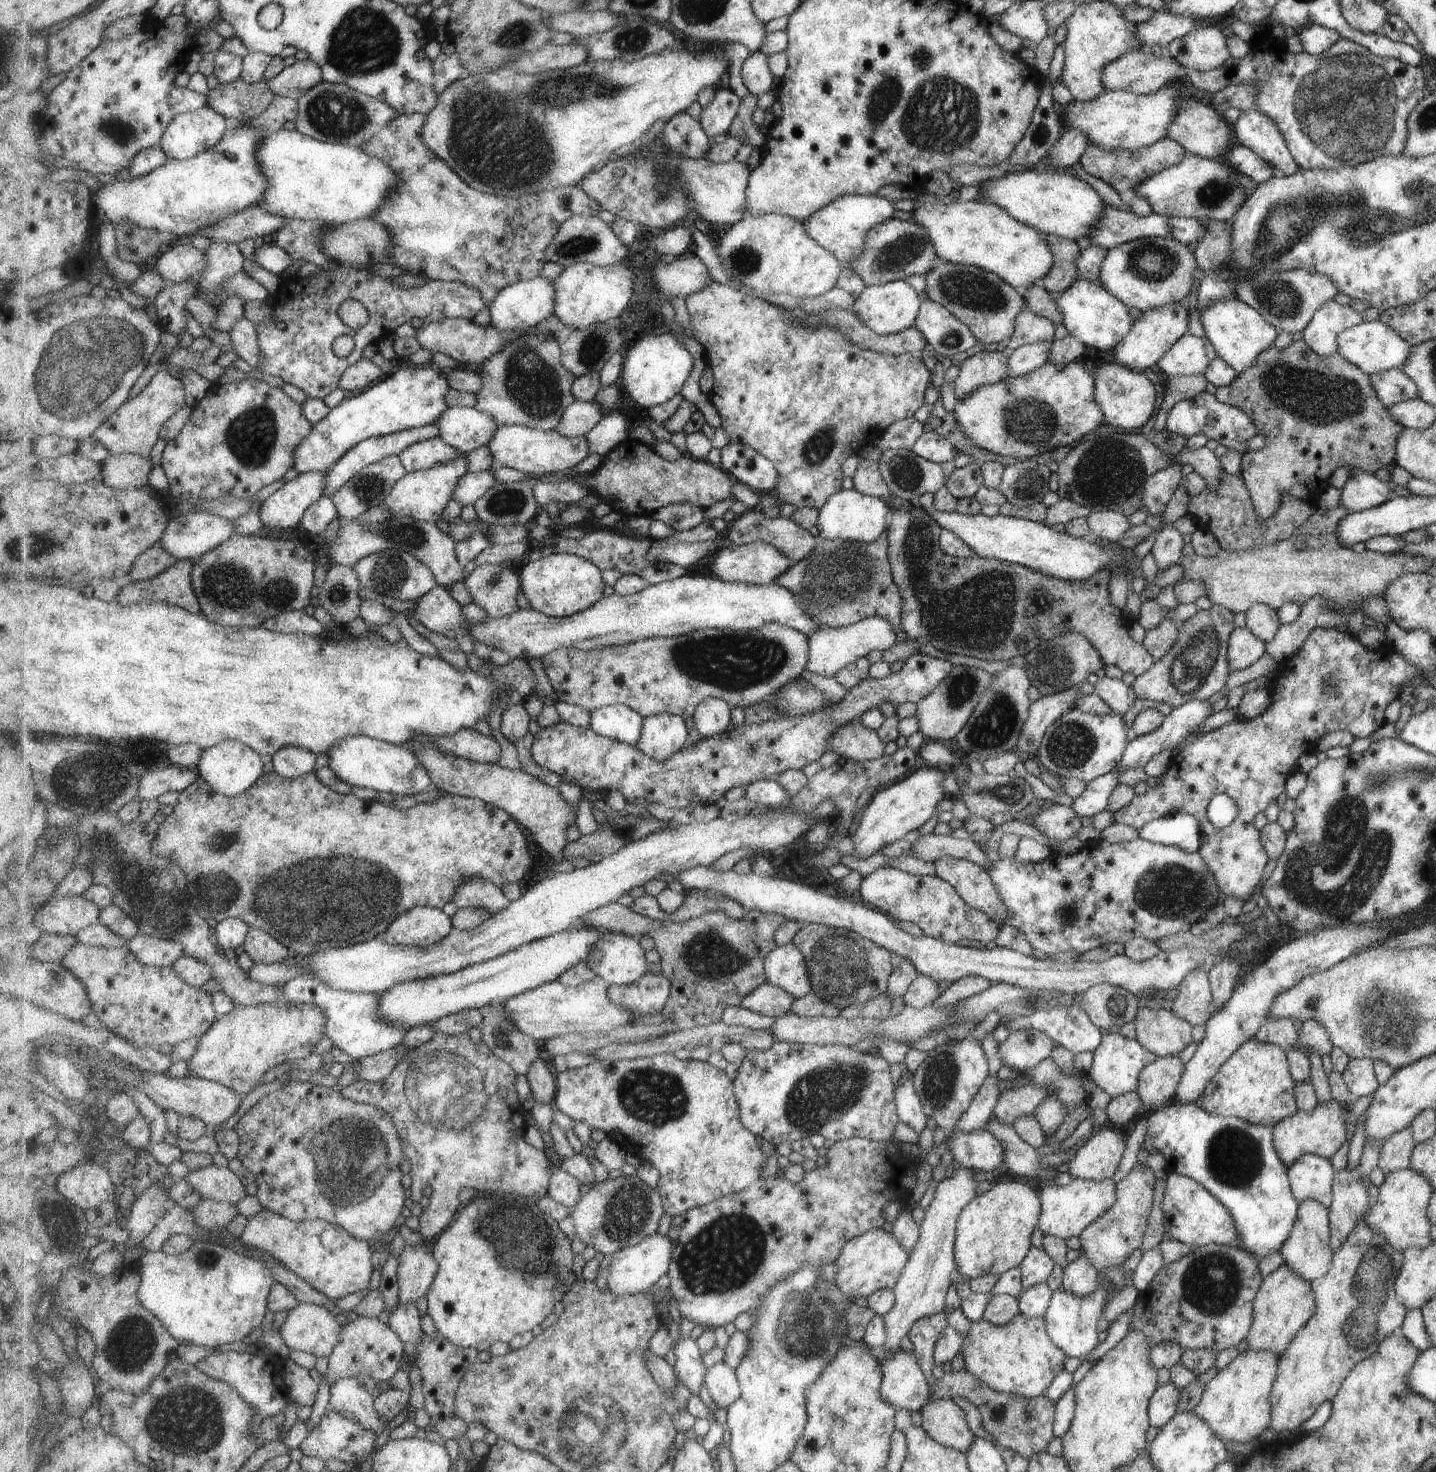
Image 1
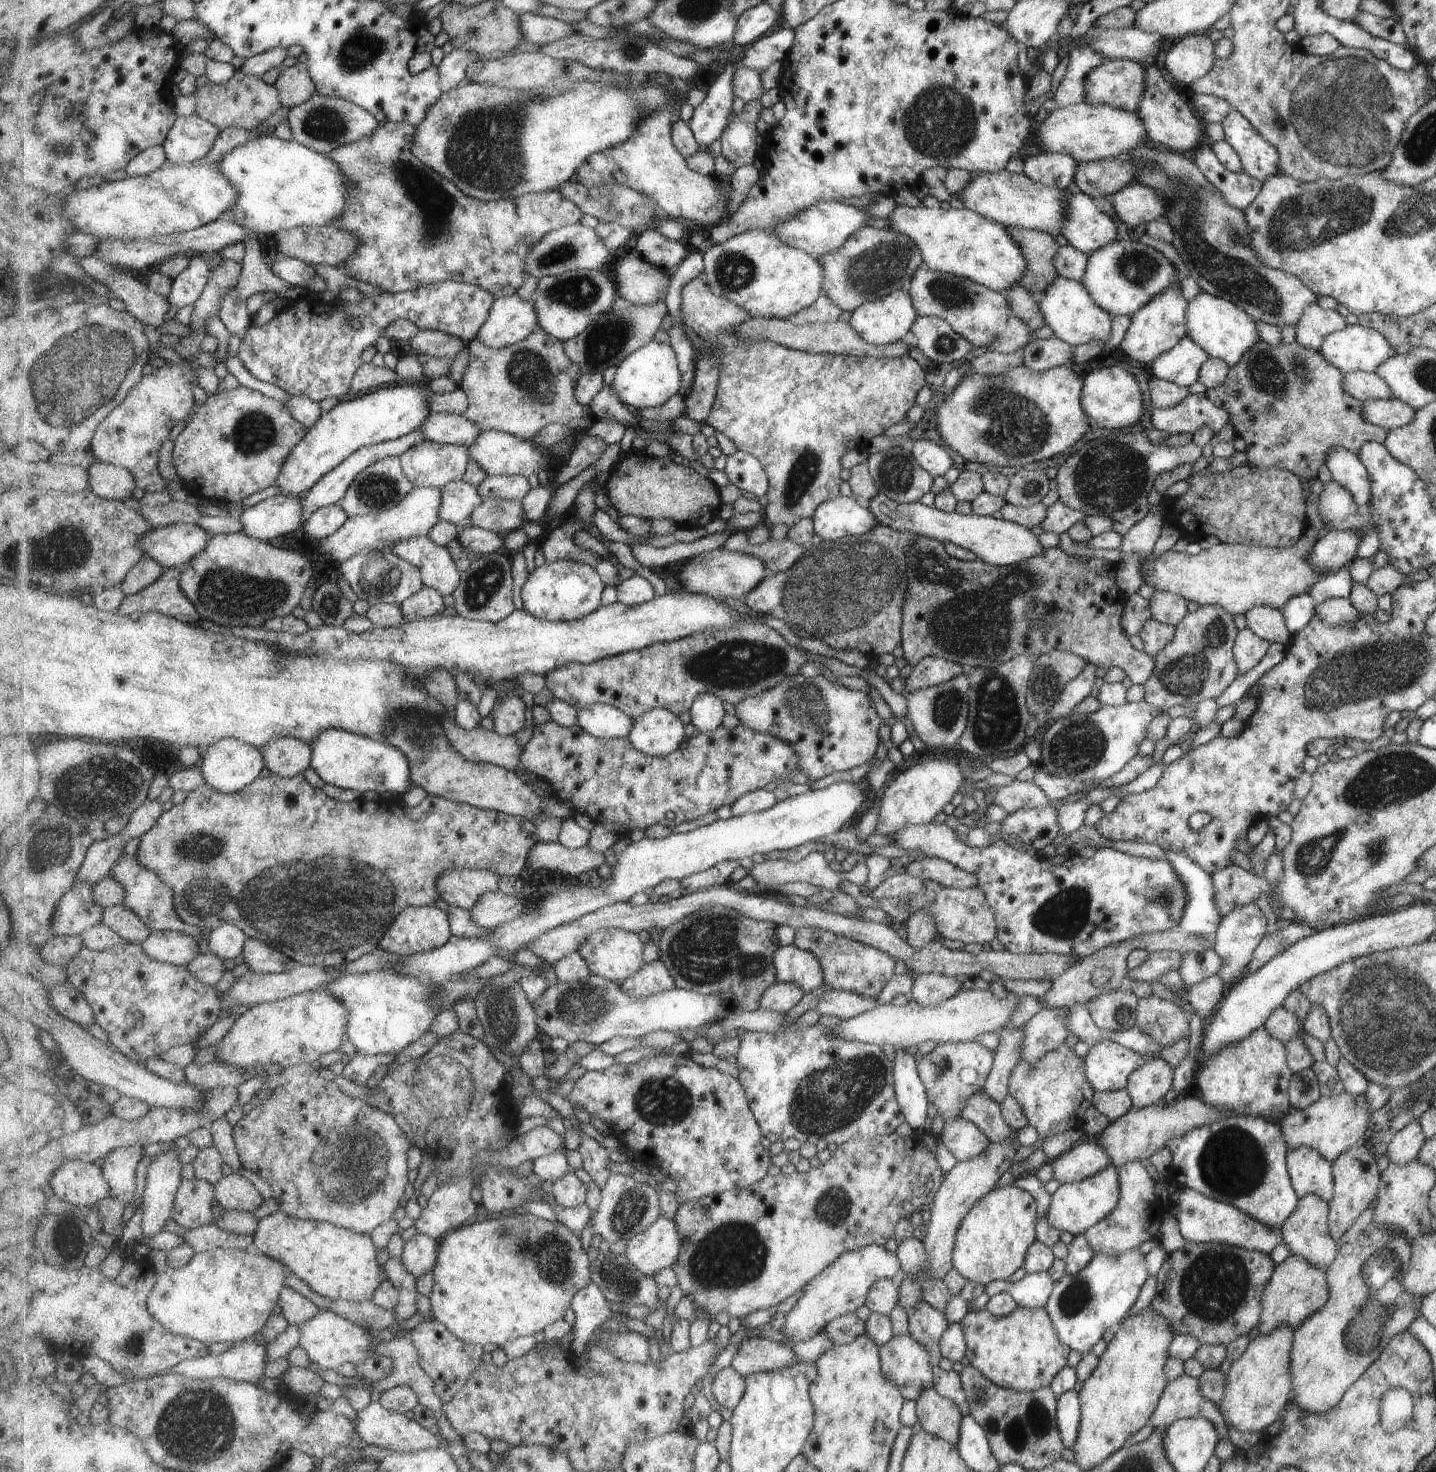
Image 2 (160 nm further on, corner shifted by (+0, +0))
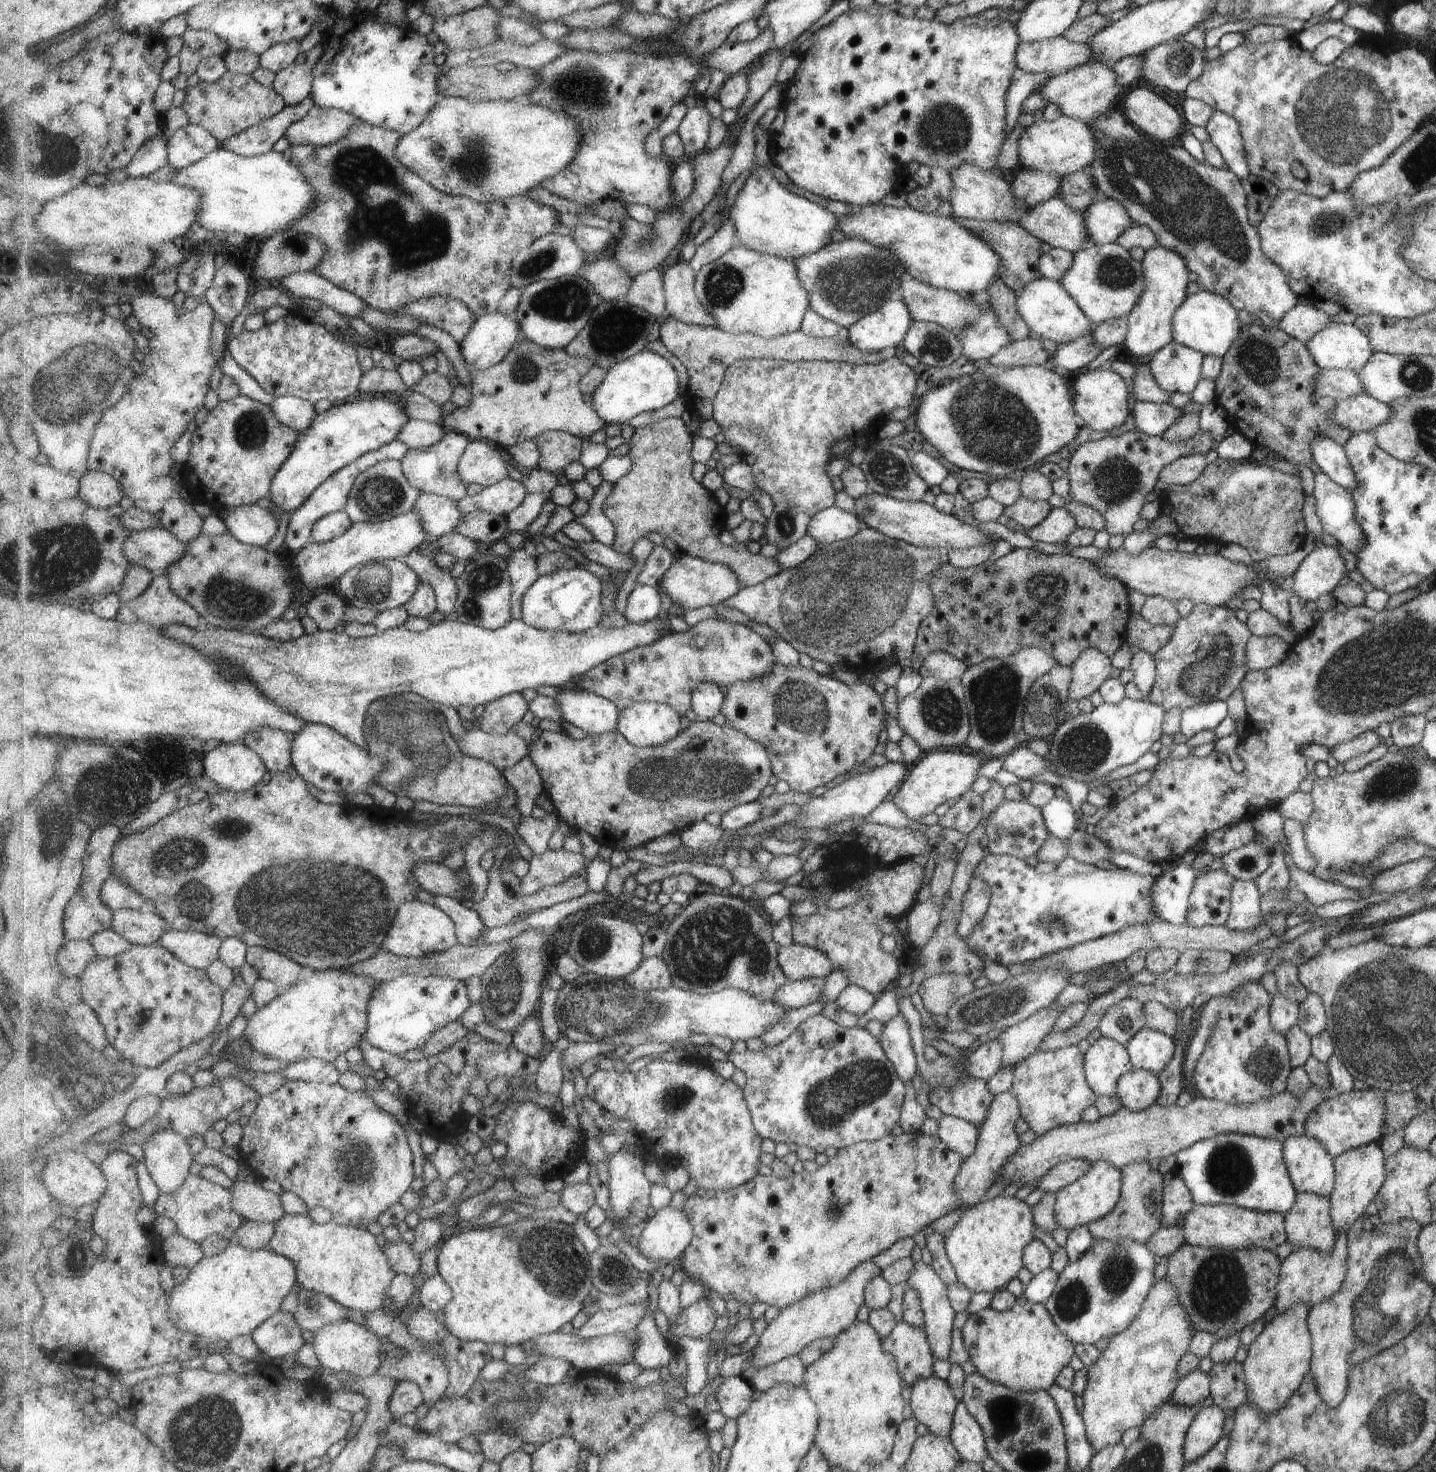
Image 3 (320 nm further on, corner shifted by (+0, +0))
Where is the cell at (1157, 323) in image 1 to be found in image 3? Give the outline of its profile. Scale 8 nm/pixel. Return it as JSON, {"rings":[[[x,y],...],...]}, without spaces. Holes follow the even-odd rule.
{"rings":[[[1151,247],[1144,251],[1140,263],[1145,268],[1145,284],[1137,303],[1126,316],[1128,329],[1121,343],[1127,356],[1135,359],[1139,356],[1152,356],[1164,344],[1173,340],[1172,318],[1186,298],[1187,292],[1187,258],[1179,256],[1178,252],[1165,247]]]}

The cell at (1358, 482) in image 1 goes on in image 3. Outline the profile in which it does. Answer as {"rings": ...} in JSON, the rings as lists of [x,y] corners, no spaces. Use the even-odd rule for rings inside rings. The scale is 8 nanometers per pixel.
{"rings":[[[1315,435],[1310,448],[1313,462],[1323,474],[1344,489],[1353,488],[1353,484],[1356,484],[1355,477],[1342,446],[1328,436]]]}

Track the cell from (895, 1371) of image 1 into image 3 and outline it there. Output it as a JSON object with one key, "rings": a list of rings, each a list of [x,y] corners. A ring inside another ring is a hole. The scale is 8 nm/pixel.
{"rings":[[[898,1321],[883,1339],[882,1347],[895,1357],[898,1372],[902,1373],[905,1384],[911,1386],[915,1380],[932,1375],[935,1358],[930,1351],[924,1327]]]}

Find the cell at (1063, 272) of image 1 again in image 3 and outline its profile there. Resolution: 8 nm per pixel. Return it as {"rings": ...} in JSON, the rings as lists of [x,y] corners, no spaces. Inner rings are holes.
{"rings":[[[953,218],[955,221],[959,220],[959,224],[963,224],[965,228],[987,242],[1001,257],[1001,267],[998,268],[997,278],[1001,279],[1003,284],[1006,284],[1007,288],[1010,288],[1016,294],[1030,280],[1038,279],[1041,276],[1038,272],[1038,260],[1041,254],[1043,254],[1045,247],[1039,238],[1031,236],[1027,230],[1022,229],[1017,223],[1011,221],[991,222],[977,219]]]}

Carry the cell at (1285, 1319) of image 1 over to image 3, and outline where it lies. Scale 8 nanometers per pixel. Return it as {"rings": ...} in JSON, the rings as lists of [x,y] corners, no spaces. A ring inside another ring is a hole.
{"rings":[[[1339,1231],[1335,1240],[1335,1250],[1329,1254],[1320,1253],[1314,1248],[1297,1248],[1283,1259],[1279,1268],[1278,1295],[1275,1296],[1275,1310],[1286,1311],[1295,1303],[1304,1302],[1308,1308],[1328,1299],[1339,1290],[1346,1276],[1346,1233]]]}

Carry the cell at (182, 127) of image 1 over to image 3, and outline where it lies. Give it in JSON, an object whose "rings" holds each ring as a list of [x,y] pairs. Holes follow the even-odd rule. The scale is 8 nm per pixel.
{"rings":[[[189,123],[169,135],[168,162],[176,170],[189,167],[221,146],[222,142],[212,132]]]}

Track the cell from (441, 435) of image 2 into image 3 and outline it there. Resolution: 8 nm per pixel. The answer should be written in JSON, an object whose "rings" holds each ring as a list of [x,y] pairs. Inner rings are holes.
{"rings":[[[409,419],[397,439],[403,441],[410,449],[427,448],[437,444],[448,430],[442,423]]]}

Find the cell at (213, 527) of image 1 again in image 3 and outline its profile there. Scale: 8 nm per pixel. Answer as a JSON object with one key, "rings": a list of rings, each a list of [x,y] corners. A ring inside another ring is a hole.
{"rings":[[[155,527],[131,532],[124,553],[132,566],[139,565],[154,574],[161,574],[186,554],[186,548],[187,543],[179,540],[172,532]]]}

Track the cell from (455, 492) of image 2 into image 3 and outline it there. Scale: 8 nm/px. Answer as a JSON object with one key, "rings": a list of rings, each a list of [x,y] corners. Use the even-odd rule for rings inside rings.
{"rings":[[[422,493],[414,508],[421,513],[423,528],[436,538],[453,532],[463,518],[458,502],[444,496]]]}

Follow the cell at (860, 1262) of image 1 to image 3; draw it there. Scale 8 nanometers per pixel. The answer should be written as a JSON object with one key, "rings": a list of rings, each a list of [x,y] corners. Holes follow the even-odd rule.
{"rings":[[[871,1260],[862,1262],[835,1286],[810,1294],[790,1307],[780,1310],[778,1317],[767,1325],[759,1337],[757,1345],[753,1348],[753,1354],[749,1357],[750,1362],[762,1369],[787,1357],[799,1355],[814,1340],[836,1337],[854,1322],[857,1308],[865,1299],[866,1284],[880,1272],[881,1270]]]}

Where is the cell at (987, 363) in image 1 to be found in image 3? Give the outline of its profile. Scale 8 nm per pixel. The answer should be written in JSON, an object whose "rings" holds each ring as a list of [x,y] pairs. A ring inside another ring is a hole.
{"rings":[[[1035,336],[1003,345],[987,360],[989,365],[1000,367],[1043,366],[1049,354]]]}

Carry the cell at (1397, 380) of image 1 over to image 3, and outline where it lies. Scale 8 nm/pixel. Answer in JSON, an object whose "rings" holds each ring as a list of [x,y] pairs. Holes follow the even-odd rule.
{"rings":[[[1322,369],[1314,380],[1314,391],[1334,401],[1364,393],[1356,372],[1349,369]]]}

